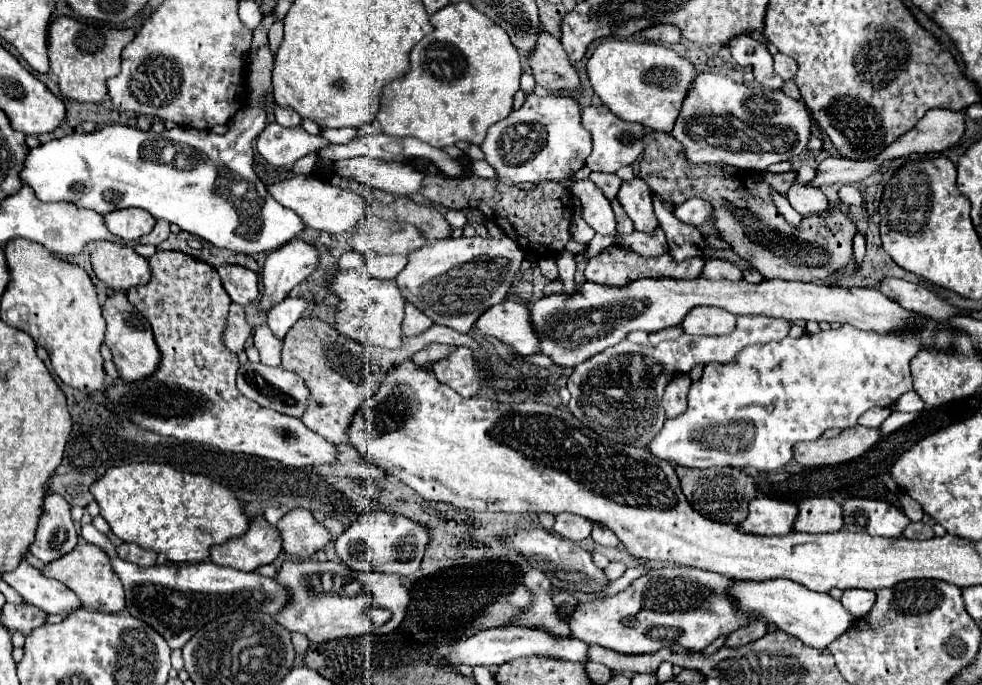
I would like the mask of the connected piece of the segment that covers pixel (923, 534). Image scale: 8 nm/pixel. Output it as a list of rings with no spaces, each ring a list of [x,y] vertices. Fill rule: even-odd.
[[[911,522],[905,530],[903,530],[903,536],[905,538],[911,538],[911,540],[927,540],[927,538],[933,538],[933,528],[923,524],[923,522]]]

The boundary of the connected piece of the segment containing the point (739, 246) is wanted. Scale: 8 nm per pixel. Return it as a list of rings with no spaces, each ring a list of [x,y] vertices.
[[[661,132],[645,134],[643,144],[645,150],[639,176],[649,184],[649,188],[673,206],[683,204],[693,196],[709,200],[715,206],[713,220],[719,234],[741,258],[757,268],[763,278],[817,282],[829,278],[835,270],[849,262],[857,228],[845,212],[835,210],[827,218],[809,216],[801,220],[799,228],[793,228],[775,208],[769,196],[773,188],[753,180],[755,172],[731,170],[731,166],[687,166],[687,162],[683,162],[679,142]]]

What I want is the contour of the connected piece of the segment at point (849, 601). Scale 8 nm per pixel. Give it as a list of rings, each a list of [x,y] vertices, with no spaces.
[[[845,590],[841,596],[841,604],[847,610],[851,610],[851,614],[855,618],[861,618],[875,604],[875,592],[871,592],[871,590]]]

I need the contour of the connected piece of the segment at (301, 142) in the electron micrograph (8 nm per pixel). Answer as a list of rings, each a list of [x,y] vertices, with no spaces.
[[[271,122],[261,136],[257,138],[259,154],[273,166],[291,166],[299,158],[321,150],[329,142],[321,136],[313,136],[303,126],[285,128],[277,122]]]

